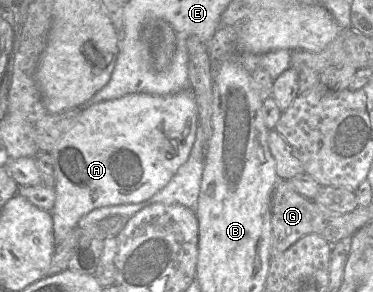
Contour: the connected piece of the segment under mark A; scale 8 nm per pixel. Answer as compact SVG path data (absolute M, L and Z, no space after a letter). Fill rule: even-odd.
M188 88L169 95L133 93L101 101L83 110L50 151L54 159L56 199L50 213L56 245L71 232L90 211L110 205L146 201L161 190L186 162L198 127L198 107Z

